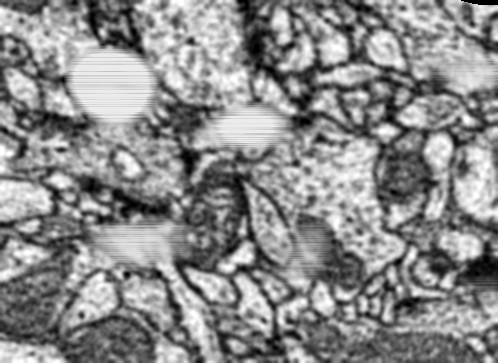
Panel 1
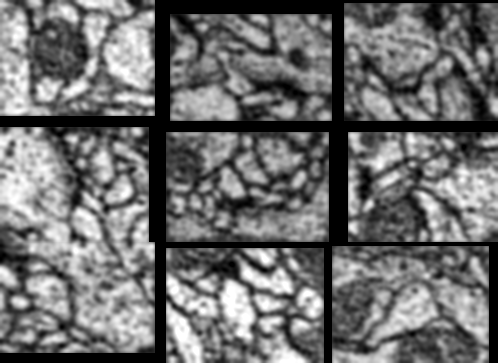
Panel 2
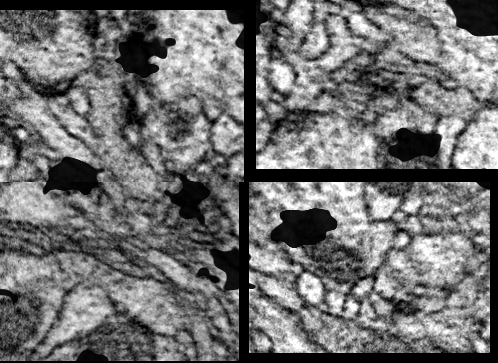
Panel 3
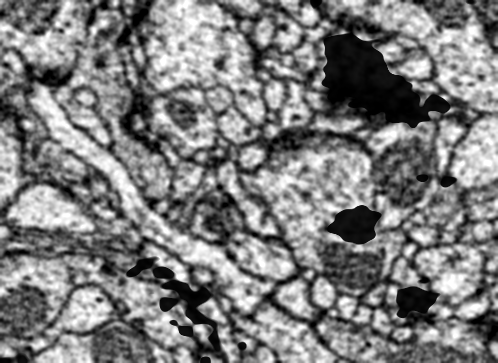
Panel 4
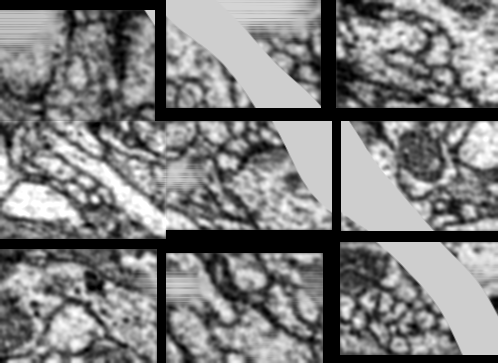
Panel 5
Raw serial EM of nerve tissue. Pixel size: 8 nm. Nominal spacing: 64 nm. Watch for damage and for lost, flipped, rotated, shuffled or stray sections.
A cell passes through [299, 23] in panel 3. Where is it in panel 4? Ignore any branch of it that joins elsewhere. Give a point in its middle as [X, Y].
[290, 35]

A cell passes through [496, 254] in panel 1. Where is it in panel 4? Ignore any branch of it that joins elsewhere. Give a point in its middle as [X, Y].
[483, 231]

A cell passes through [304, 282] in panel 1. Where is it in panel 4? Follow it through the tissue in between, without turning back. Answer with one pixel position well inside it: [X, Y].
[271, 259]

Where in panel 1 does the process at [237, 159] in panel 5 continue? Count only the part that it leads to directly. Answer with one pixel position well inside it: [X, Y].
[252, 152]

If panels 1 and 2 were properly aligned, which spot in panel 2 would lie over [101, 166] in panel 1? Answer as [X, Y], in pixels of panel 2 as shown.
[274, 64]

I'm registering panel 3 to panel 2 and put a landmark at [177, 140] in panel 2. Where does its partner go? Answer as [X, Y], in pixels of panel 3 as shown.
[335, 239]

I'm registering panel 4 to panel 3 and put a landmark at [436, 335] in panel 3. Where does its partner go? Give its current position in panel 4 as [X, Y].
[451, 340]

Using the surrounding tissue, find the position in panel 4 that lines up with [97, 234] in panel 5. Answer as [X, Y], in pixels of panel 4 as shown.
[102, 241]

